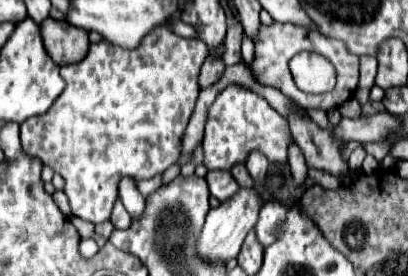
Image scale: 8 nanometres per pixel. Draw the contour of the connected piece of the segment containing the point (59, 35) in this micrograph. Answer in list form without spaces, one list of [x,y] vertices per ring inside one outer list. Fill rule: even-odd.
[[[53,18],[43,20],[41,28],[41,38],[45,44],[47,54],[55,60],[59,66],[75,64],[83,60],[89,48],[89,38],[87,32],[81,28],[71,26],[69,22],[59,22]]]

